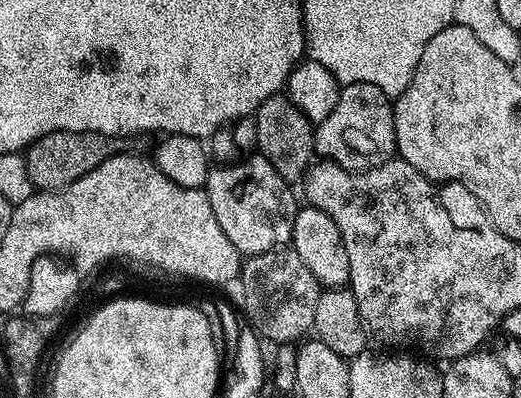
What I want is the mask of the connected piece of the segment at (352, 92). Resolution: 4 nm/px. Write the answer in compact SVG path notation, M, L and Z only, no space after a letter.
M371 82L344 85L339 102L335 102L335 110L315 128L316 155L352 172L377 168L394 159L396 151L393 104L390 97L385 96L379 86L371 86Z

